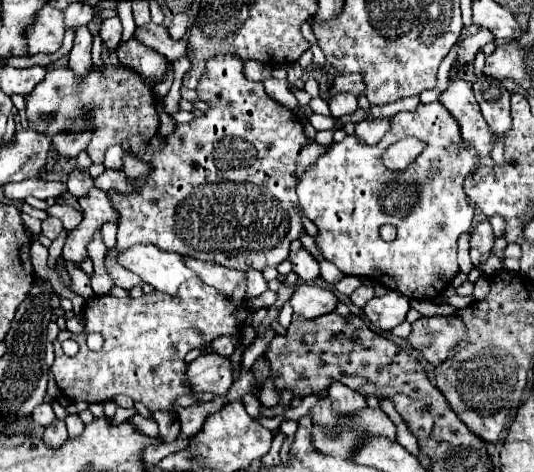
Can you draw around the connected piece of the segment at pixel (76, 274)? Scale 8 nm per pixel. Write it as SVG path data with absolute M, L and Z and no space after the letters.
M63 259L62 263L71 276L73 291L81 295L86 302L92 299L95 294L90 286L90 277L81 269L76 268L72 262Z

